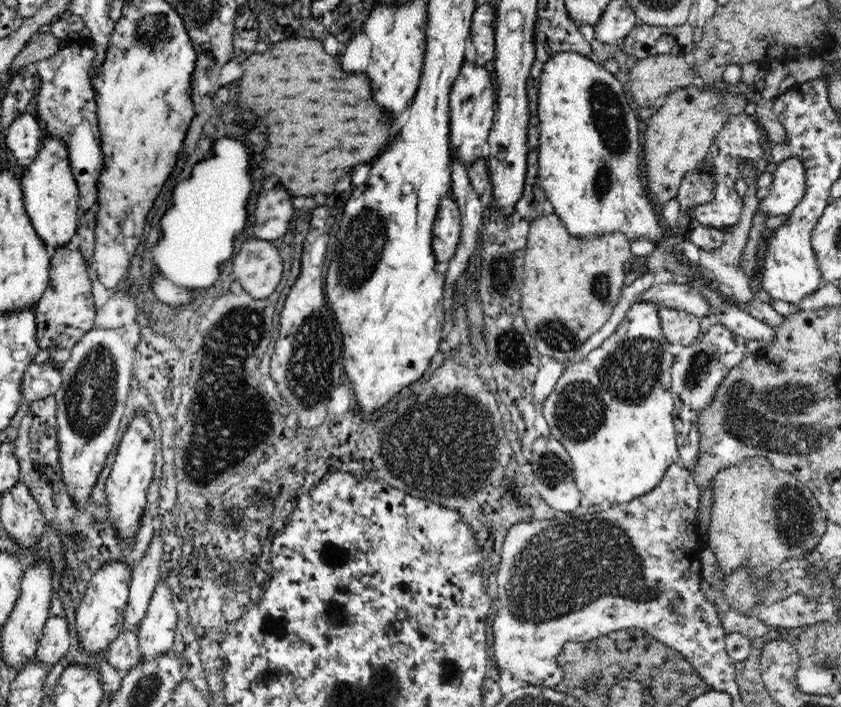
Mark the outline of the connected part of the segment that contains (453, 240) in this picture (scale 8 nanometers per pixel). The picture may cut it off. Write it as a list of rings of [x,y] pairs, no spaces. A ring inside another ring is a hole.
[[[446,196],[440,201],[437,219],[432,224],[431,237],[431,248],[436,260],[444,266],[456,254],[460,232],[460,209],[452,196]]]

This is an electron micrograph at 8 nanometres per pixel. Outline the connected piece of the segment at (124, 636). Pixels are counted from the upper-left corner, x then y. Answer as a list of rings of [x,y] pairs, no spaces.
[[[130,629],[122,630],[108,646],[108,662],[112,667],[116,668],[120,675],[126,676],[131,668],[140,664],[141,651],[139,650],[140,643],[138,642],[138,630]]]

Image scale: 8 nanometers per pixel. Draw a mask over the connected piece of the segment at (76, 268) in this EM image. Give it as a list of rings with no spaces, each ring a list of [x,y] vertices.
[[[70,245],[56,248],[50,261],[49,283],[35,306],[38,347],[47,350],[50,363],[62,364],[69,359],[72,347],[93,327],[96,304],[92,297],[92,281],[84,255]]]

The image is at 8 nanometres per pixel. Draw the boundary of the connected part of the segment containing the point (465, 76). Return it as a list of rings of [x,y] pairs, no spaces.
[[[466,60],[460,67],[458,80],[452,84],[449,96],[451,155],[458,157],[466,166],[487,155],[492,118],[496,114],[495,86],[490,65],[481,67]]]

